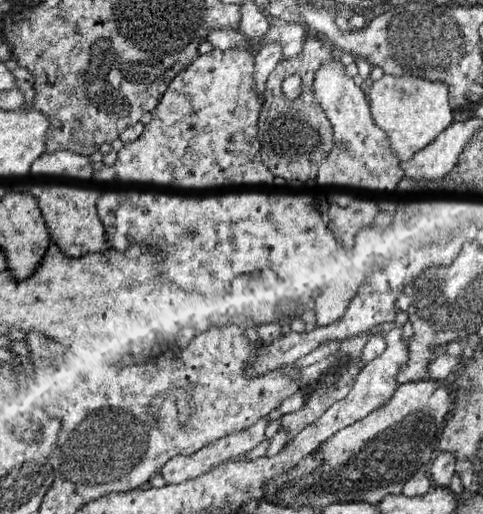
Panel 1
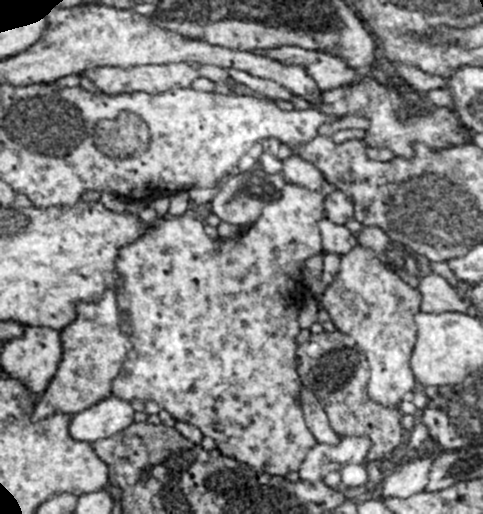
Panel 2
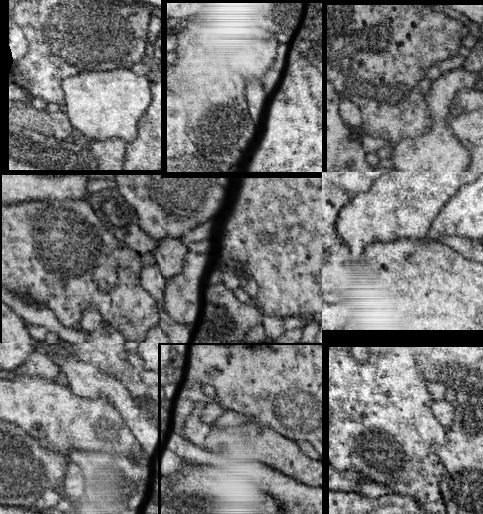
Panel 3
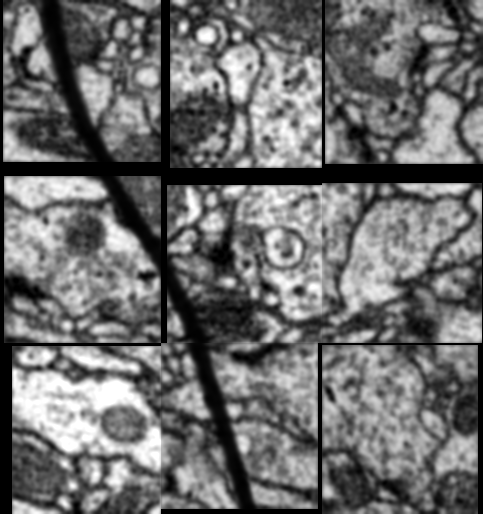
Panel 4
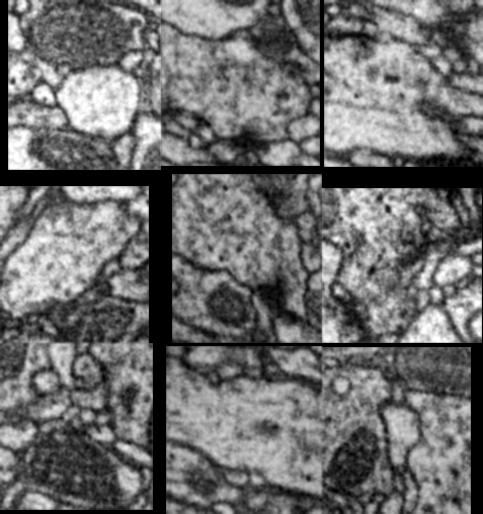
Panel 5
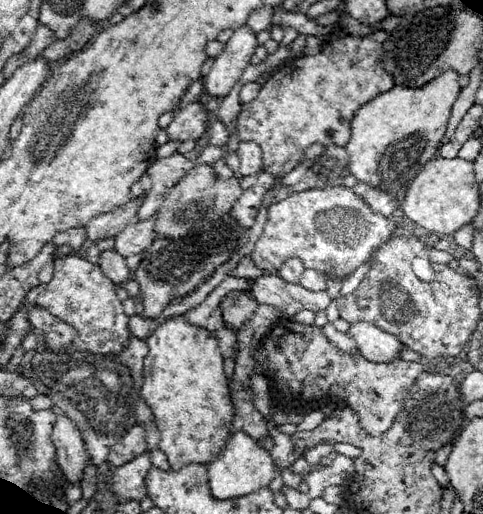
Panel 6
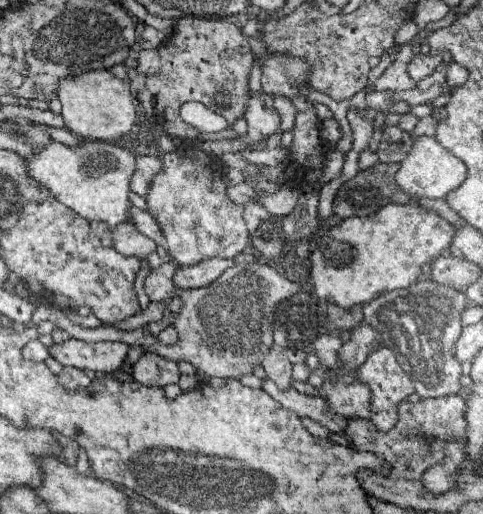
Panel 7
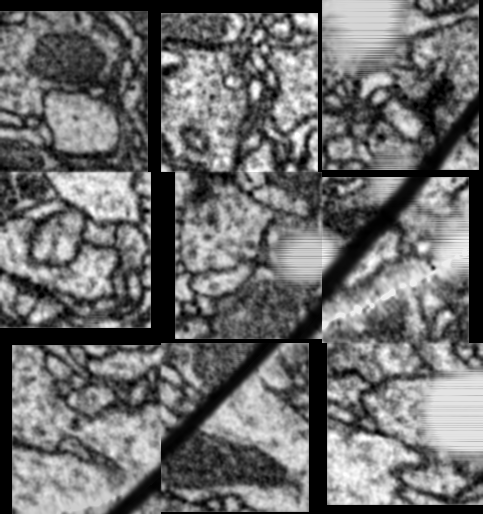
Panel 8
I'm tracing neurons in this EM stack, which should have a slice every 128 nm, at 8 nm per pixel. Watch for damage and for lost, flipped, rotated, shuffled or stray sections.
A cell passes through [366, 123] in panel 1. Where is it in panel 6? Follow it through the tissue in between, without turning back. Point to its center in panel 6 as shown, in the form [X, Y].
[331, 230]

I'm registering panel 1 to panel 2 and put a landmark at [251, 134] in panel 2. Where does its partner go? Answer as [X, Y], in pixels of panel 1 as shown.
[288, 363]

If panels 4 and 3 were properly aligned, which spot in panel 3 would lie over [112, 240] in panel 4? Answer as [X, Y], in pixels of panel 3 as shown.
[102, 249]

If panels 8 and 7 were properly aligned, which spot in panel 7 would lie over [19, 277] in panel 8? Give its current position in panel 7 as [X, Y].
[29, 281]

